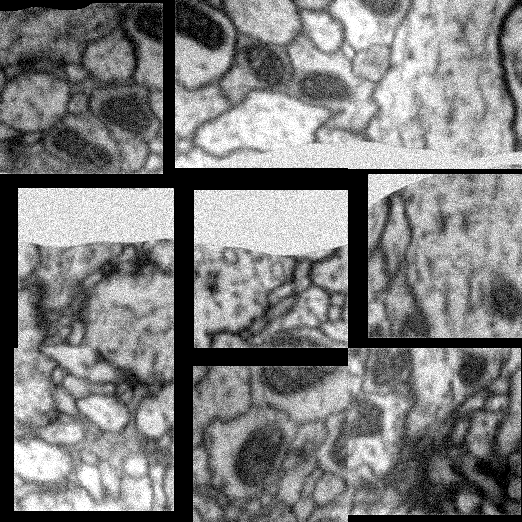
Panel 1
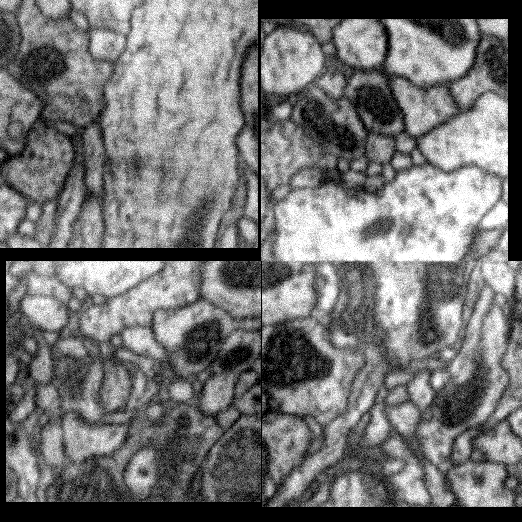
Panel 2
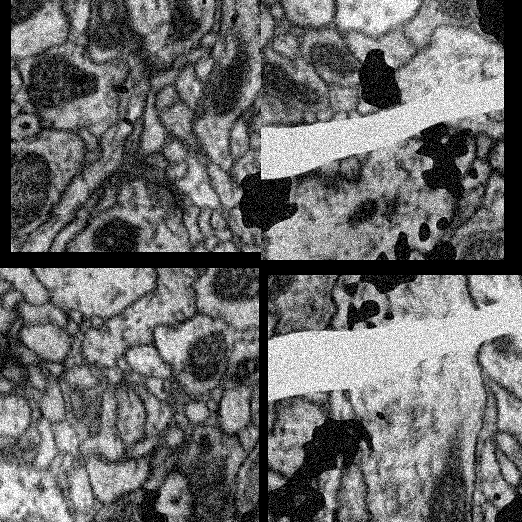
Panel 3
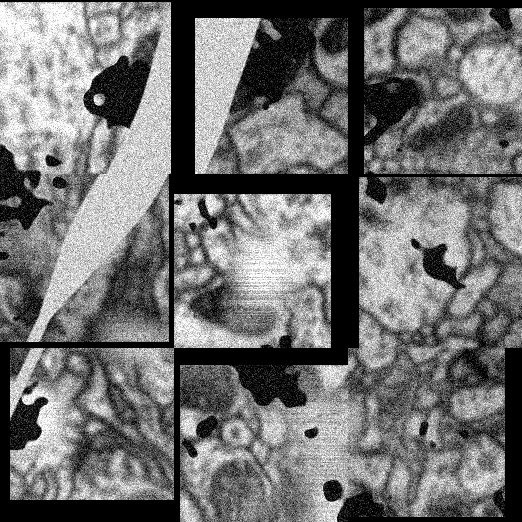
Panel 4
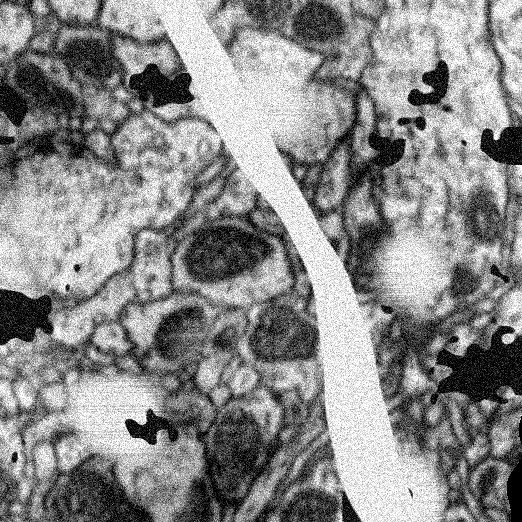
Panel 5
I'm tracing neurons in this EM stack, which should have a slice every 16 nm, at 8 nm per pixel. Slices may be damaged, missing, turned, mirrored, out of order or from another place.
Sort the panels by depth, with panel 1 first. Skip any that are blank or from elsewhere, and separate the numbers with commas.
1, 5, 4, 3, 2

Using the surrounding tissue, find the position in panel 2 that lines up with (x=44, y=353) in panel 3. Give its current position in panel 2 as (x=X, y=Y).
(x=41, y=322)

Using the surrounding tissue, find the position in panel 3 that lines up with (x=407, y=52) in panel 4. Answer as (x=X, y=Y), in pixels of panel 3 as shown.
(x=324, y=8)

